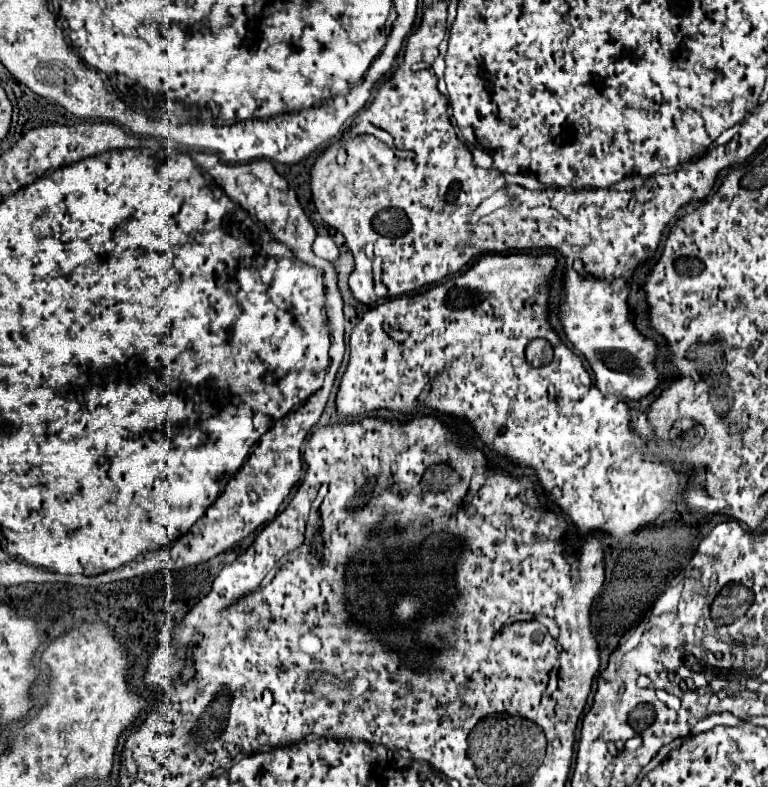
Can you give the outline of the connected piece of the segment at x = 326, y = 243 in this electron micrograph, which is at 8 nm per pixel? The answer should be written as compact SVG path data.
M318 236L314 240L314 252L316 252L316 256L320 256L328 262L334 262L338 258L338 248L330 236Z

